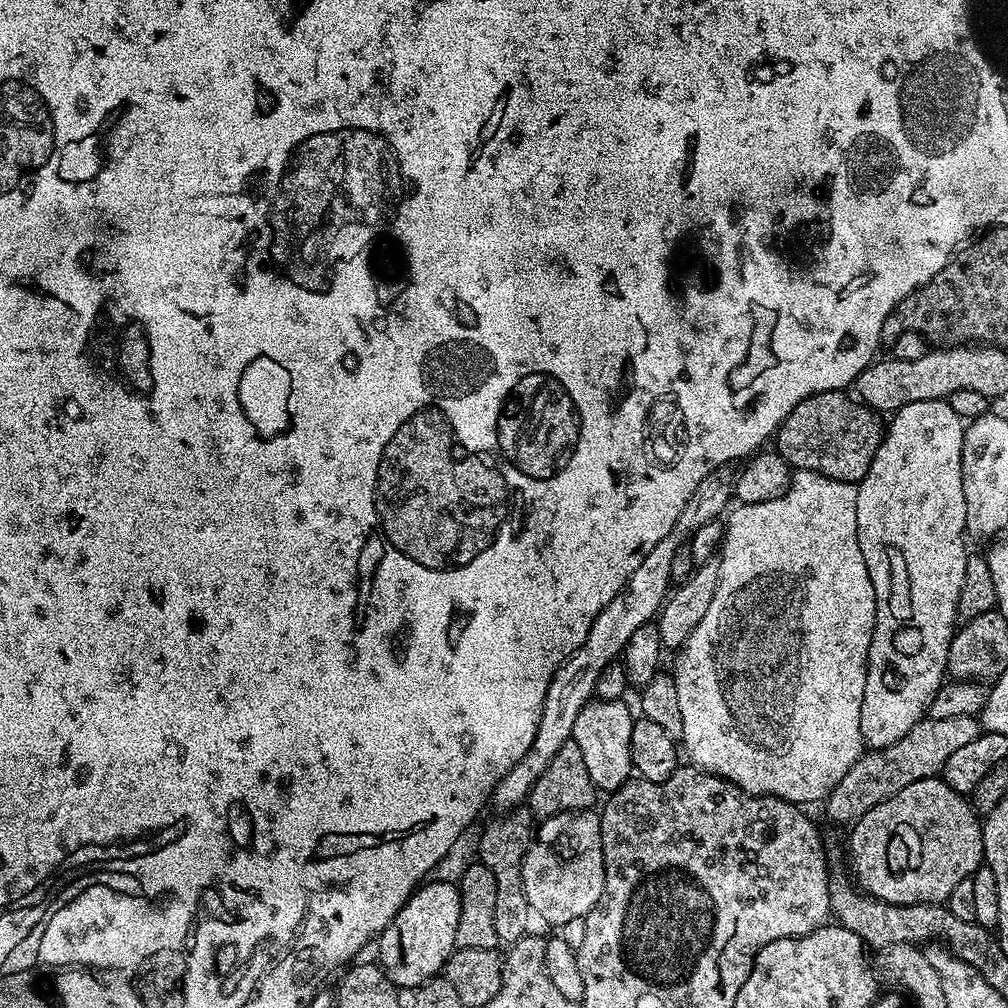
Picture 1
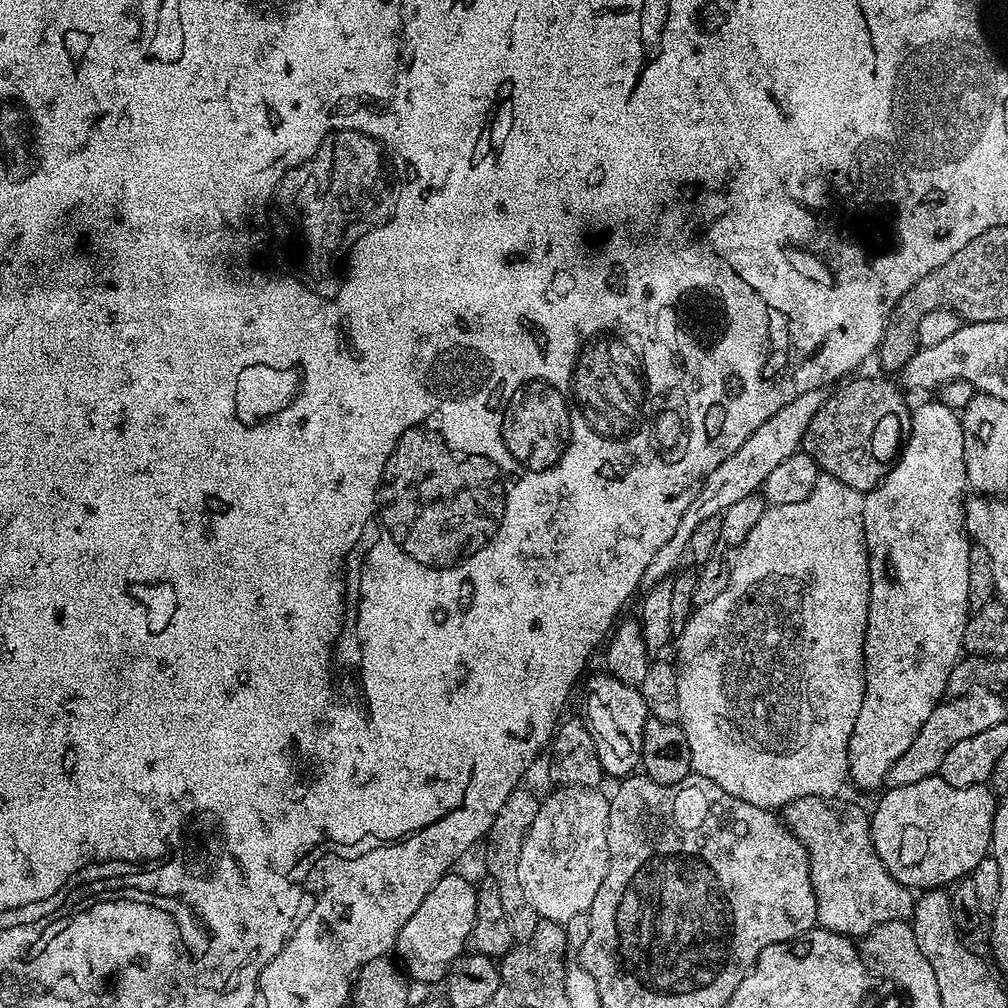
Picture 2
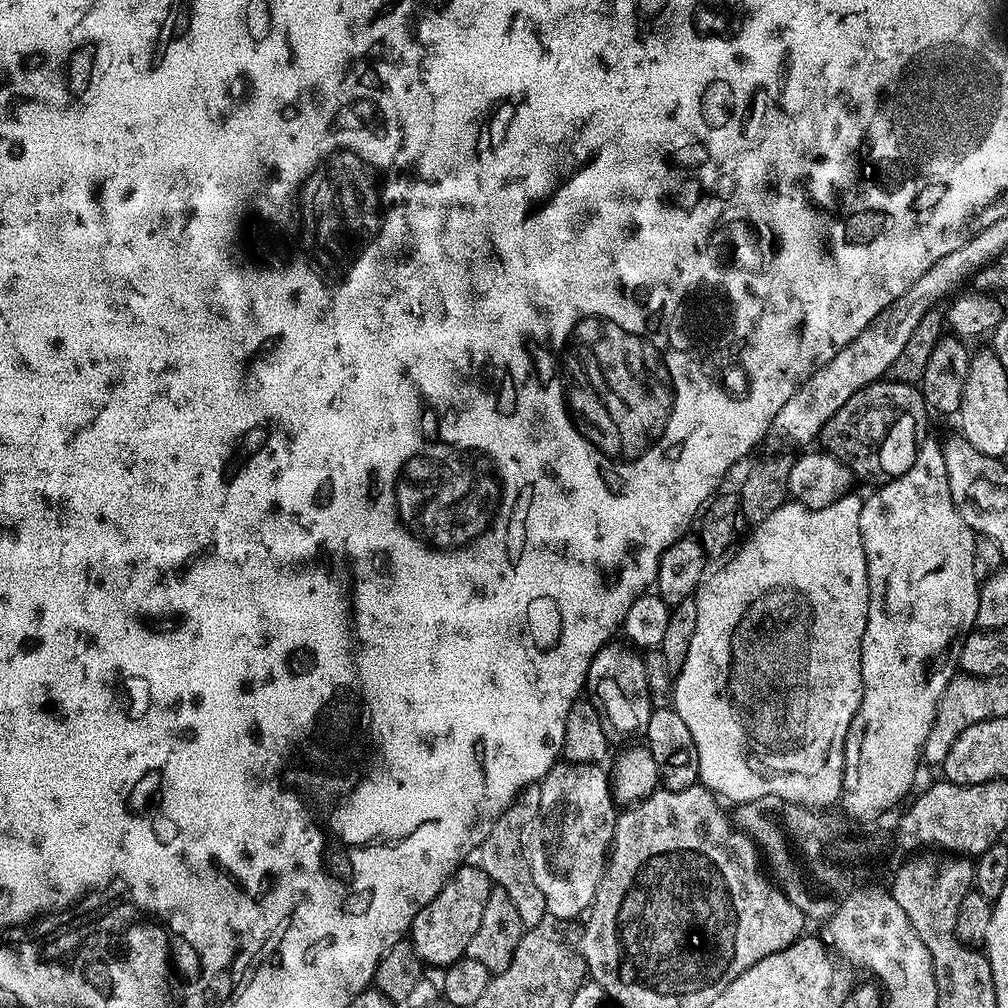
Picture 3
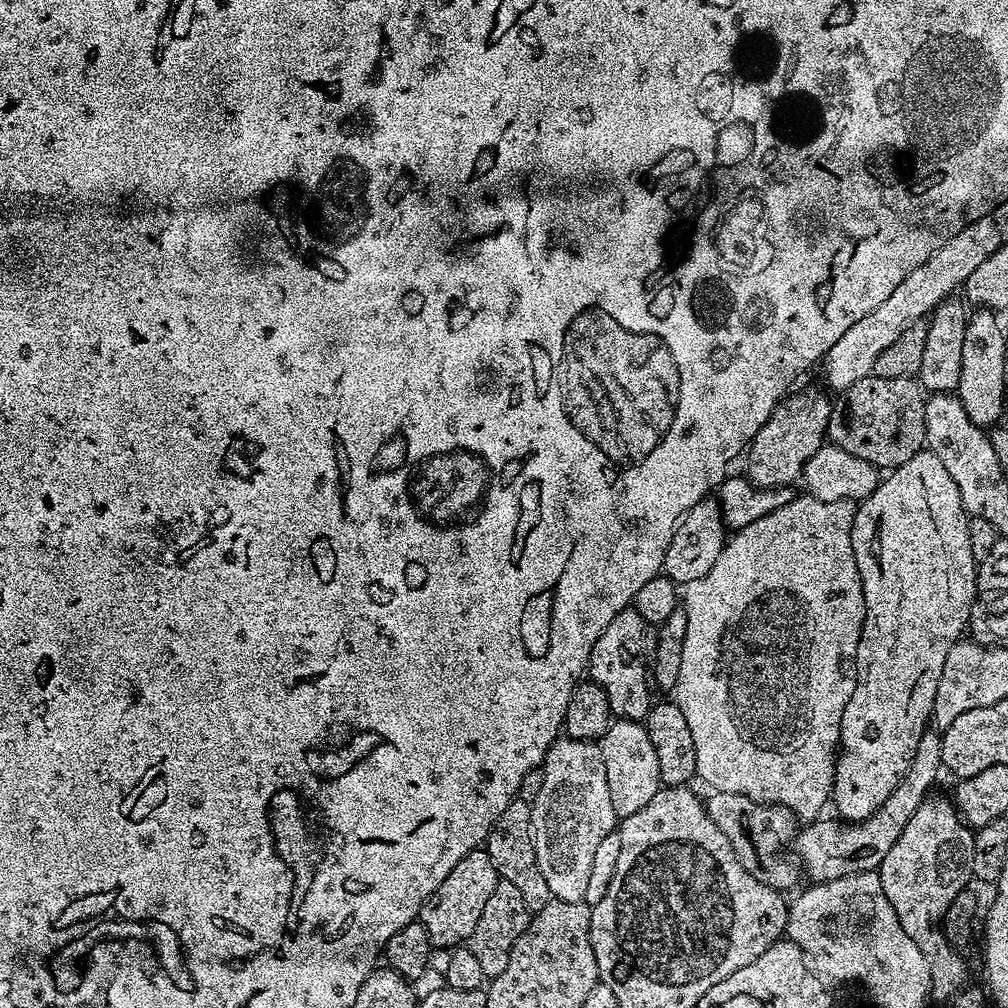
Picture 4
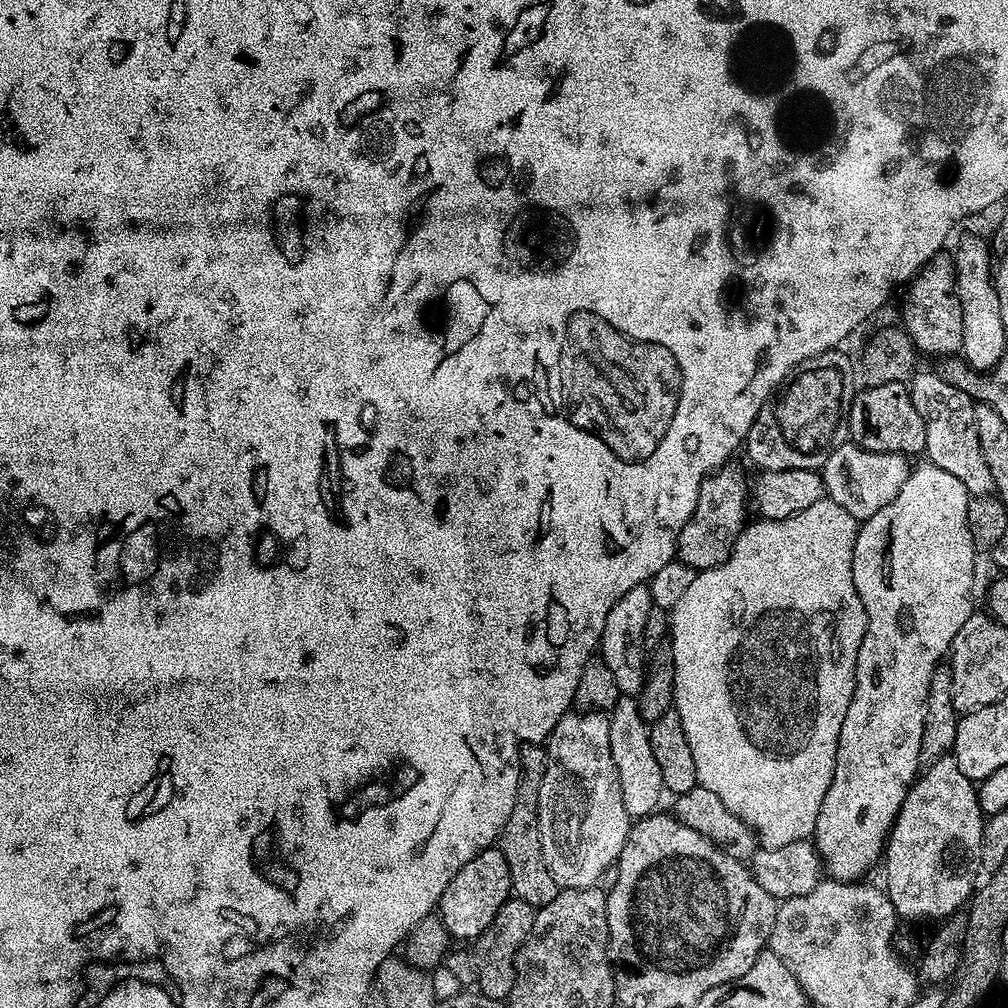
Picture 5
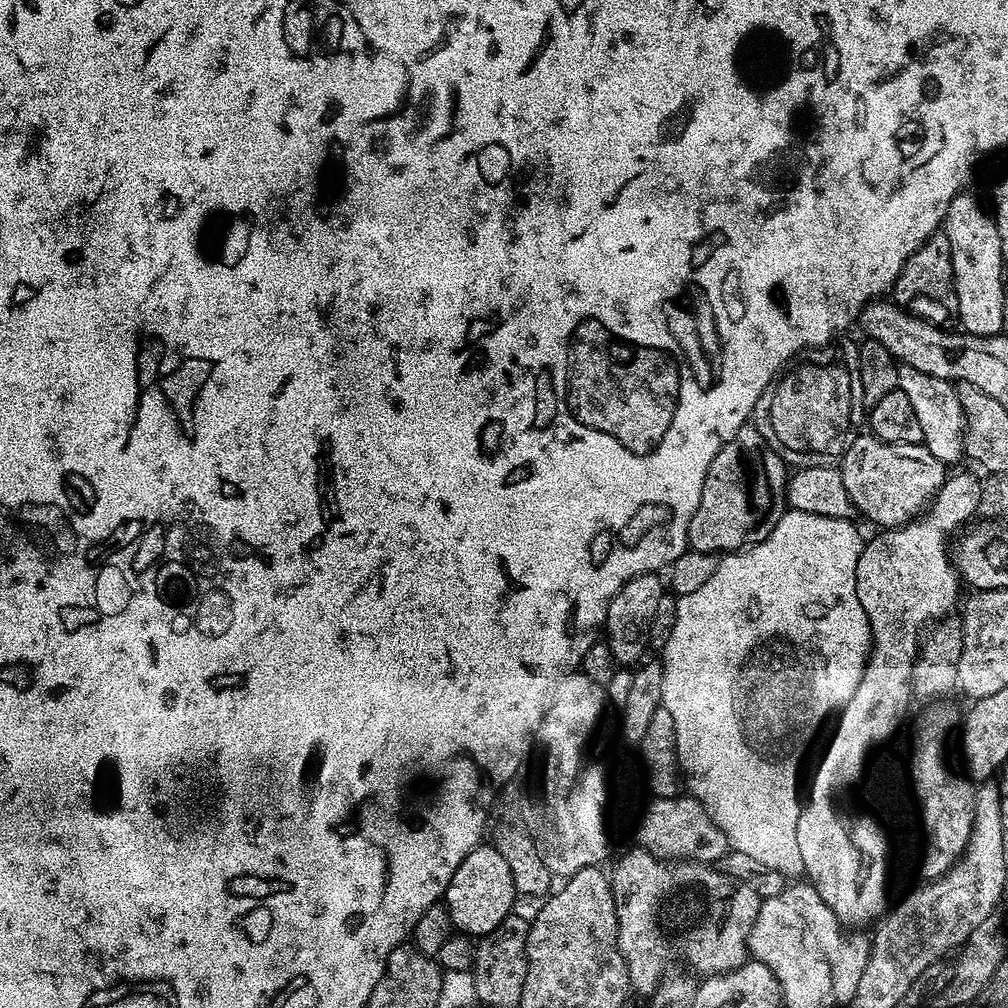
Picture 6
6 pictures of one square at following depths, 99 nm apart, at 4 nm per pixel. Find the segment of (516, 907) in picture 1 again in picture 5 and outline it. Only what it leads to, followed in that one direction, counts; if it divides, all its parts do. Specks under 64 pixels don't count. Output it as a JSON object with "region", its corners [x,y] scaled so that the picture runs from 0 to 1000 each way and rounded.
{"region":[[[516,777],[514,788],[510,792],[510,804],[506,804],[506,812],[502,812],[502,819],[498,819],[494,827],[494,840],[496,846],[502,851],[502,859],[506,859],[506,875],[511,892],[535,903],[541,901],[546,895],[550,895],[550,891],[557,882],[550,875],[550,871],[546,871],[546,863],[542,863],[542,855],[538,851],[533,785],[531,777]]]}

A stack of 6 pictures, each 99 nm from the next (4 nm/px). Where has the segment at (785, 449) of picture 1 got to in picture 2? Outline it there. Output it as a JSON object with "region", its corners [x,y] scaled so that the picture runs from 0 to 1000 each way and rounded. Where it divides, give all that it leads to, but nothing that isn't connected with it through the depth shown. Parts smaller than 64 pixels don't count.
{"region":[[[865,373],[849,376],[834,380],[828,386],[830,389],[824,390],[804,416],[796,447],[810,459],[814,469],[860,490],[871,483],[890,455],[903,420],[903,401],[897,398],[898,390],[888,380],[868,377]]]}

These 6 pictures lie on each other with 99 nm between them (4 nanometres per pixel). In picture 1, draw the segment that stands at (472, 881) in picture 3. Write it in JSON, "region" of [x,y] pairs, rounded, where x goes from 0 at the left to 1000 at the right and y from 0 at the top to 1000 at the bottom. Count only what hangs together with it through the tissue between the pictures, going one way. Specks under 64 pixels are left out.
{"region":[[[444,873],[418,876],[399,903],[375,930],[376,959],[387,975],[397,982],[412,982],[439,965],[440,956],[452,943],[454,907],[458,907],[456,882]]]}

